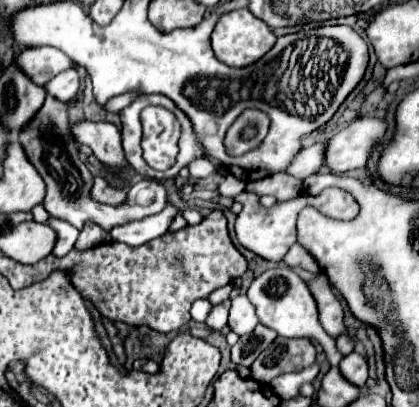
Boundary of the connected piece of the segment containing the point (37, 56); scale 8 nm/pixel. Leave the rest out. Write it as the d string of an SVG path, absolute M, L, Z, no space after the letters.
M48 46L22 50L16 58L16 64L40 86L48 84L56 74L76 68L76 62L70 60L64 52Z

